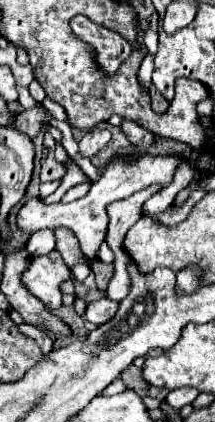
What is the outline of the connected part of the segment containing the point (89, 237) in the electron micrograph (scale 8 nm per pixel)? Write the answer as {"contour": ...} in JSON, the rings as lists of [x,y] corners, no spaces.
{"contour":[[[135,152],[135,154],[127,154],[127,156],[113,156],[113,160],[107,164],[103,176],[99,182],[93,182],[91,184],[91,190],[87,196],[75,200],[75,202],[69,202],[69,204],[63,204],[63,202],[57,202],[57,204],[45,204],[43,198],[29,198],[21,208],[19,208],[19,214],[17,214],[17,226],[21,232],[25,234],[35,234],[37,230],[43,230],[43,228],[59,228],[59,226],[67,226],[69,230],[75,232],[75,236],[79,238],[81,242],[81,250],[91,258],[91,260],[97,260],[97,250],[101,246],[101,242],[105,240],[105,234],[107,234],[107,212],[105,212],[105,206],[115,202],[115,200],[121,200],[121,198],[127,198],[151,184],[159,184],[159,186],[169,186],[173,182],[173,176],[175,176],[175,170],[179,168],[179,164],[183,164],[185,160],[181,156],[175,156],[175,154],[149,154],[149,152]]]}

